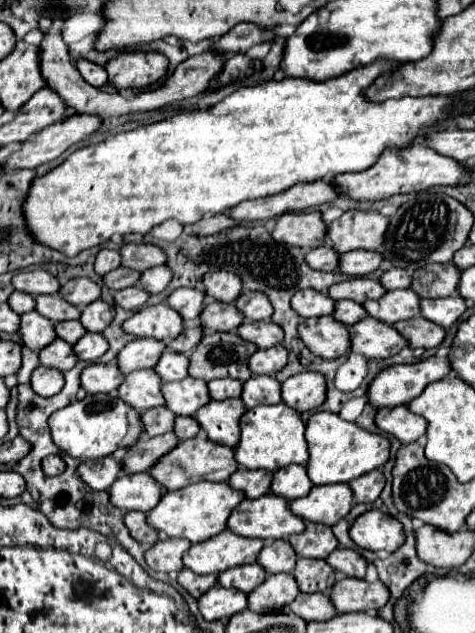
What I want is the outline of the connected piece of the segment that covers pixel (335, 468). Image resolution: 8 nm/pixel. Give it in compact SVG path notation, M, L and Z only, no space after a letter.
M317 411L309 417L305 439L309 447L307 475L313 485L347 483L355 477L361 477L363 473L381 467L389 459L389 441L385 437L367 433L355 423L343 421L337 413L329 411Z

